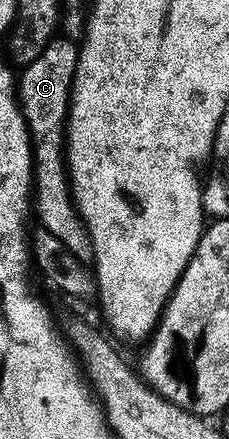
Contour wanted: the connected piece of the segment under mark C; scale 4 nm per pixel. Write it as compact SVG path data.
M54 38L47 46L42 50L42 54L38 54L38 58L34 58L34 62L23 65L22 71L18 76L18 99L20 102L20 109L24 115L24 121L28 127L28 133L32 139L32 178L34 181L34 216L38 221L39 227L50 230L50 234L54 234L54 238L58 238L64 244L71 247L72 253L76 255L81 262L87 265L91 265L94 261L94 242L90 240L90 234L88 233L88 227L84 225L84 219L80 217L80 212L76 209L76 203L72 201L72 184L68 180L68 162L66 159L66 129L68 127L68 104L72 100L72 79L76 73L76 67L78 66L78 58L80 57L78 51L77 41L65 40L63 38Z

